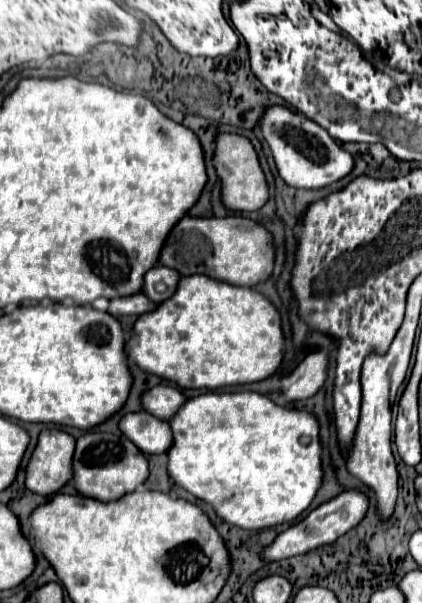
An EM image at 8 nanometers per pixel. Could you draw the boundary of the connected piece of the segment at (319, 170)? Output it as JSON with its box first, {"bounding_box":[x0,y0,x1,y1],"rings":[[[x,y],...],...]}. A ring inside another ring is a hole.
{"bounding_box":[258,105,354,189],"rings":[[[284,105],[266,107],[258,119],[258,127],[262,129],[262,137],[272,151],[278,175],[290,187],[320,189],[346,177],[354,167],[352,155],[340,149],[318,123]]]}

